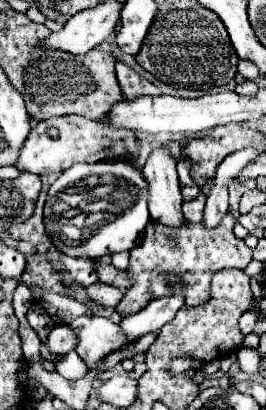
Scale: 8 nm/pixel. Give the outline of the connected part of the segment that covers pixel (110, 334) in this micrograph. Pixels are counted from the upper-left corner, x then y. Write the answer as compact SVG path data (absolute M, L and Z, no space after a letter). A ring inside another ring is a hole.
M79 316L69 328L77 338L77 354L85 360L87 368L93 368L107 354L121 350L125 340L121 340L121 330L115 322L101 316Z

